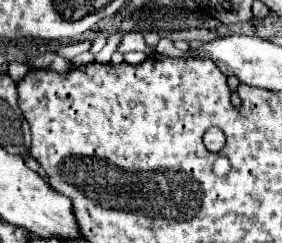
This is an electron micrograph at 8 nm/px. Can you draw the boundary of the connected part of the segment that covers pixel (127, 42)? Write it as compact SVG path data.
M124 35L122 37L122 41L120 41L120 45L116 47L116 51L118 53L128 53L128 51L144 51L144 53L152 53L152 49L148 49L146 47L146 43L144 43L144 37L142 35Z

